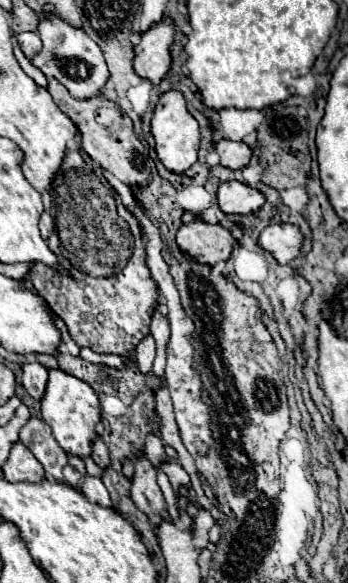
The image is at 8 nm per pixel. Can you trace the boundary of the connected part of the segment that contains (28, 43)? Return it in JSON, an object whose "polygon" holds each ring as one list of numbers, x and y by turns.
{"polygon":[[20,33,16,37,22,53,26,55,26,59,32,59,40,49,42,49,42,41,38,37,38,33]]}

